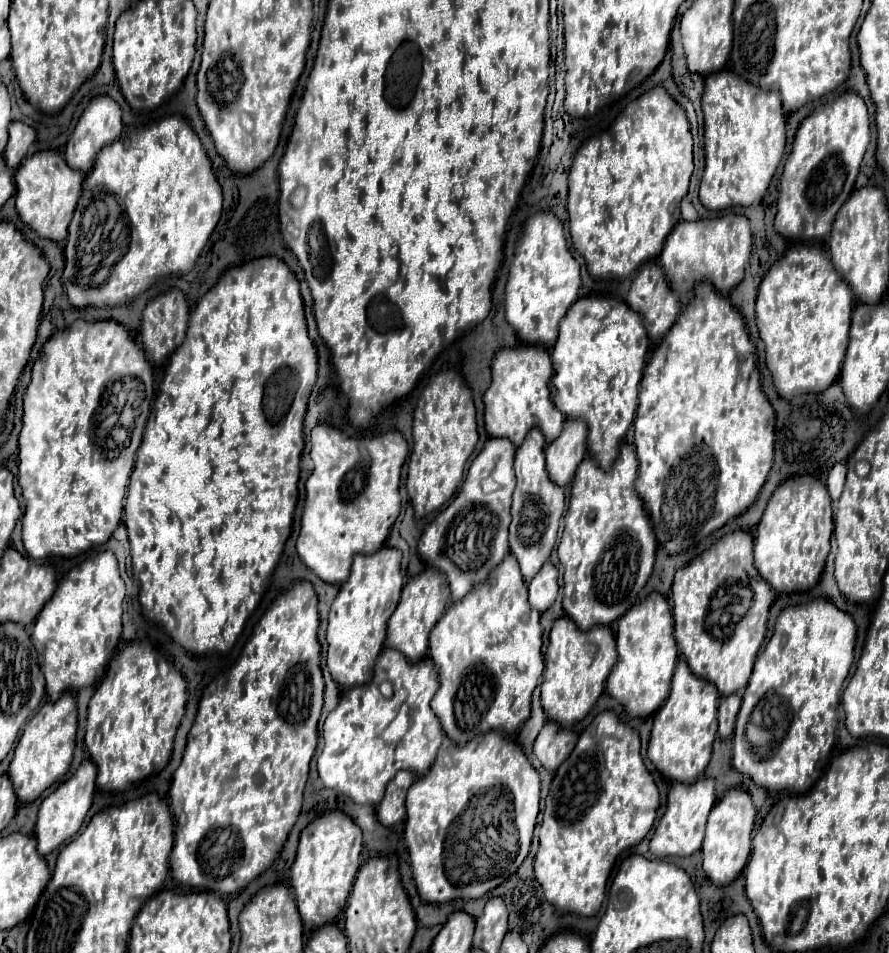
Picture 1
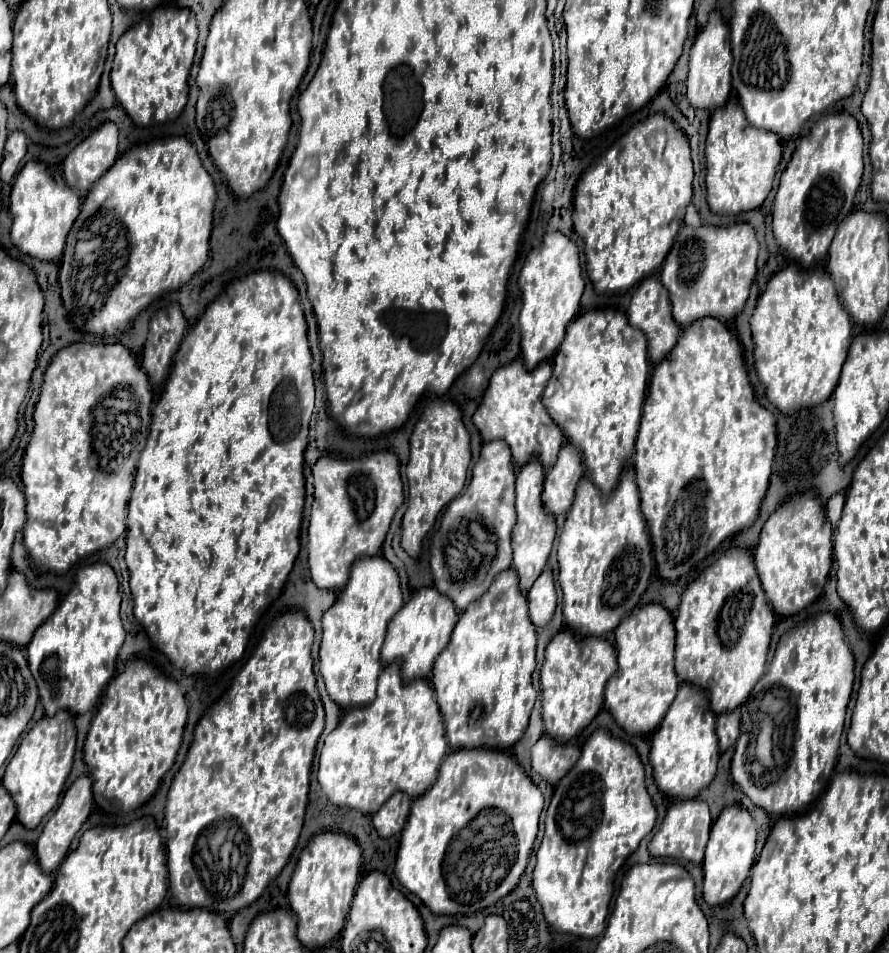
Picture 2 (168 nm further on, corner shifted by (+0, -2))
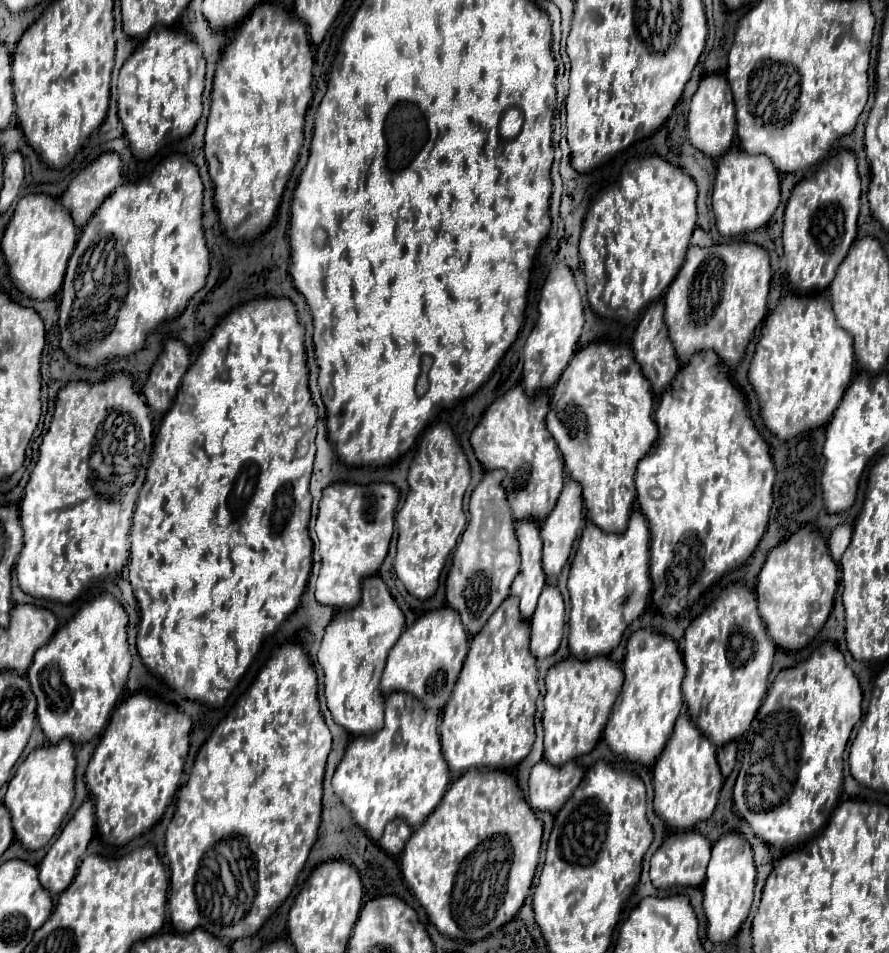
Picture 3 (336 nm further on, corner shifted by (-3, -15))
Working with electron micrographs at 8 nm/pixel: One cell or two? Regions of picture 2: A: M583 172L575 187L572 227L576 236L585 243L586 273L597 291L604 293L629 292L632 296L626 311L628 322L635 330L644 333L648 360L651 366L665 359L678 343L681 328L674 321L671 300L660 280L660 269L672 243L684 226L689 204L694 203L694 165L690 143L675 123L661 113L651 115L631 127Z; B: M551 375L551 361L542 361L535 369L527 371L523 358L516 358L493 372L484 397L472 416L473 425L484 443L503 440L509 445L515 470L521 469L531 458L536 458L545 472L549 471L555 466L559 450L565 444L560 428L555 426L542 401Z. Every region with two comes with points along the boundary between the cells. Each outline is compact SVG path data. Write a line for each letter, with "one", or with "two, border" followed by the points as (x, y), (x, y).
A: two, border (658, 273), (648, 275), (632, 291)
B: one

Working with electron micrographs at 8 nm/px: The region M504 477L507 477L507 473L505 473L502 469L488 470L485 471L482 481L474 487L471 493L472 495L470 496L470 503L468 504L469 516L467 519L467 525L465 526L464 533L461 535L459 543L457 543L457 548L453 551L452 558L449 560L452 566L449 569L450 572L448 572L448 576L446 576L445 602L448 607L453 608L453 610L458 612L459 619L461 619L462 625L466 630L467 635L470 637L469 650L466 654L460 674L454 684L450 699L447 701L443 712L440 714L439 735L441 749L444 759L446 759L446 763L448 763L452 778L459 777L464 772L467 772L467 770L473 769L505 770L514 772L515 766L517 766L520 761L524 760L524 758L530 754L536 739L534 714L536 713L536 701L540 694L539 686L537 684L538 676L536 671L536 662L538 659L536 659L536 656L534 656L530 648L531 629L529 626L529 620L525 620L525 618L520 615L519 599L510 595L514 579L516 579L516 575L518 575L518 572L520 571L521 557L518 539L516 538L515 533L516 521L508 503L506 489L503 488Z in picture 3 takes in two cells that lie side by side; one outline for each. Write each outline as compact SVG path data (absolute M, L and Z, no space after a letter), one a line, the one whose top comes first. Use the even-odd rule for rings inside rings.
M502 469L488 470L482 481L474 487L468 504L467 525L449 560L452 566L446 576L445 602L458 612L470 638L485 627L493 612L510 595L514 579L520 571L516 521L508 503L506 489L503 488L504 477L507 477L507 473Z
M509 595L502 601L501 607L498 607L497 611L493 612L493 615L487 620L485 627L482 627L481 631L478 632L477 635L469 639L469 650L466 654L460 674L454 684L450 699L447 701L443 712L440 714L439 735L441 749L444 759L446 759L446 763L448 763L452 778L459 777L464 772L467 772L467 770L473 769L505 770L514 772L515 766L530 754L536 739L534 714L536 713L536 701L540 694L536 671L536 662L538 659L536 659L536 656L534 656L531 651L530 644L531 629L529 626L529 620L525 620L525 618L520 615L519 599L512 595Z

